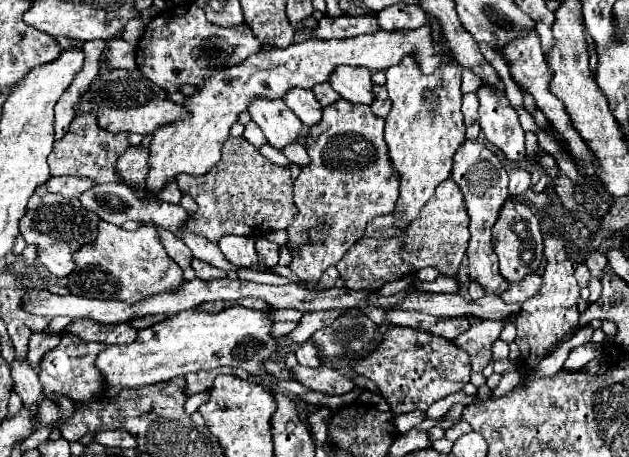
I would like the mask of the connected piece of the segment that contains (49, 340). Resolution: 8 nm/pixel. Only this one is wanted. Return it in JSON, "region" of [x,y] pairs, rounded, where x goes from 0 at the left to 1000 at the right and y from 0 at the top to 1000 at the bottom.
{"region":[[[51,729],[48,751],[45,751],[45,777],[48,777],[48,794],[54,794],[54,807],[60,812],[60,786],[67,786],[67,777],[79,764],[86,764],[95,751],[95,733],[73,733],[73,729]]]}

